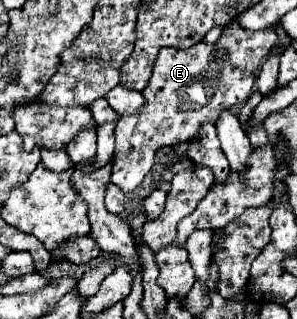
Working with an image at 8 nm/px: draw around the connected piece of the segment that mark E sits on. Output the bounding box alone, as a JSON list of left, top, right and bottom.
[111,19,279,191]

